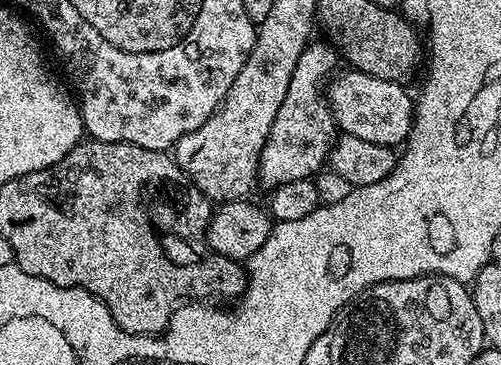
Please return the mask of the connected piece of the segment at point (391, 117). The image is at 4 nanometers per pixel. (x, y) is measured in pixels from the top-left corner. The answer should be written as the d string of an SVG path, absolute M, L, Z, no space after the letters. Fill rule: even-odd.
M352 67L346 70L346 73L338 72L338 77L334 81L332 78L327 85L329 107L338 130L344 135L355 135L355 139L367 139L367 143L404 146L413 131L415 112L414 98L411 93L409 97L406 86L399 81L375 79L375 75L361 73Z

